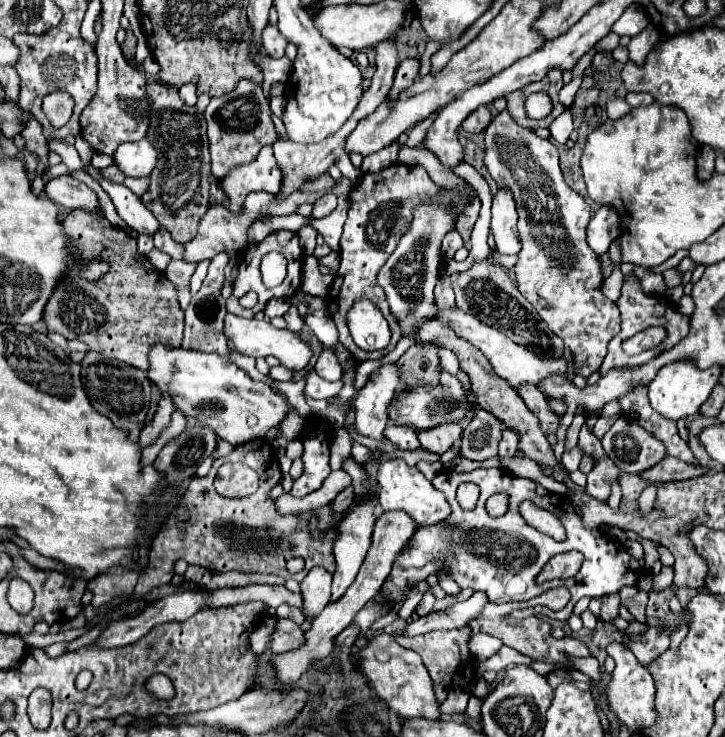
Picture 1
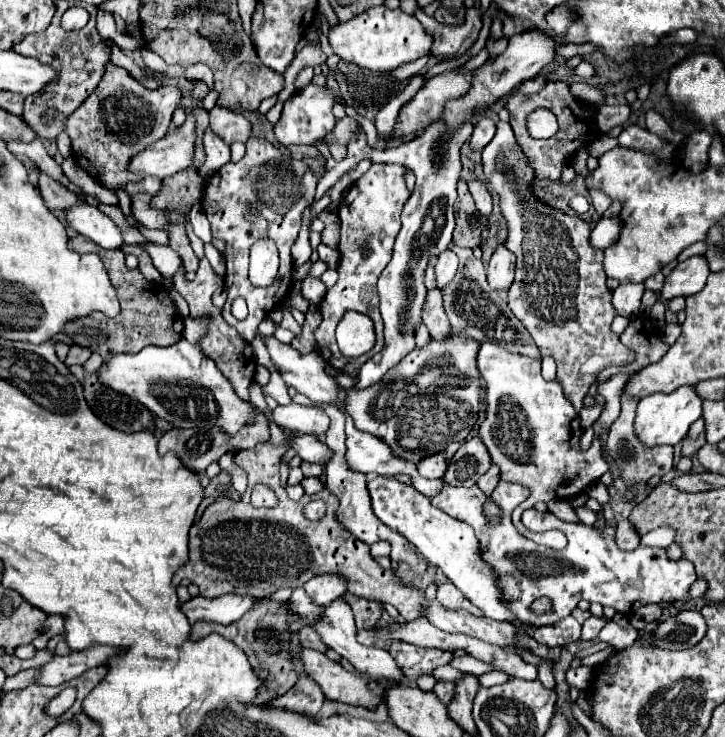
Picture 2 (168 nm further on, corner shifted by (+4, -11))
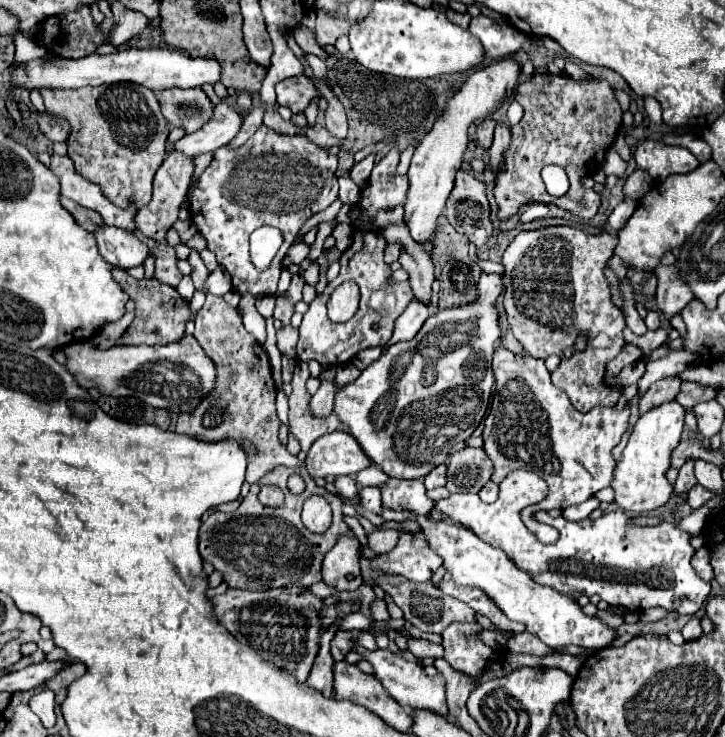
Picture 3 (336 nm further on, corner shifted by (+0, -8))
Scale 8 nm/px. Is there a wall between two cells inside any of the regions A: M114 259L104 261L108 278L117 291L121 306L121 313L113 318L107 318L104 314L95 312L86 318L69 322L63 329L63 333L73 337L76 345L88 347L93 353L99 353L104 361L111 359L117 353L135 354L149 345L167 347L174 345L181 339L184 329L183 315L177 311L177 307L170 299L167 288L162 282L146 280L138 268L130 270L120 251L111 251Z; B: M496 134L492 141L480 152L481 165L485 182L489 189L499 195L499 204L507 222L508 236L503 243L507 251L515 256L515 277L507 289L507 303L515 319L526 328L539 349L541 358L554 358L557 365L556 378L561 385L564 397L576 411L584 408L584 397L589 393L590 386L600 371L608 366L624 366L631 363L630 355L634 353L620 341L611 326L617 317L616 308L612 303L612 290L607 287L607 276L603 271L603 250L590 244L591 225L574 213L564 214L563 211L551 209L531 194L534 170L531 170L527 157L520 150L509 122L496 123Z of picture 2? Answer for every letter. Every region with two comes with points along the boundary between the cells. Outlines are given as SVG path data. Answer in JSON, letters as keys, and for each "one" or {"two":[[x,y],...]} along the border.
{"A":"one","B":"one"}

